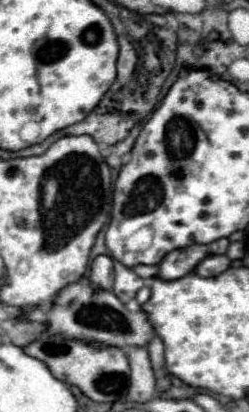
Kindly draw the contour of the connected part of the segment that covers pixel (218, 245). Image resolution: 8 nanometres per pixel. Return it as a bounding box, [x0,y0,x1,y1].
[159,238,229,280]

